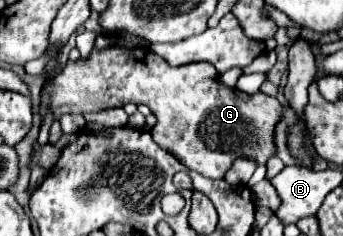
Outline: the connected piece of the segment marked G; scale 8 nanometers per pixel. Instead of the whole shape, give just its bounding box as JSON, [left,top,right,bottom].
[41,45,284,179]

